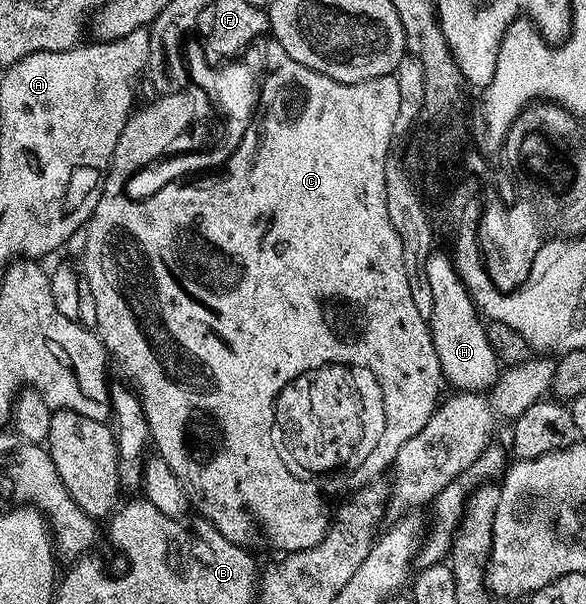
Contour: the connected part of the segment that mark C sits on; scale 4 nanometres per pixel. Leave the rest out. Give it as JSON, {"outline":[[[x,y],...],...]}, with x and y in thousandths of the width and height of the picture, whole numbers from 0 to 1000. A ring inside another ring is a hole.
{"outline":[[[464,66],[464,68],[459,68],[459,76],[457,76],[457,78],[454,78],[454,79],[452,79],[452,83],[451,83],[451,89],[452,89],[452,93],[454,93],[454,94],[457,94],[457,109],[459,109],[459,113],[461,113],[461,114],[464,114],[464,124],[461,124],[461,126],[459,126],[459,129],[457,129],[457,131],[454,131],[454,132],[452,132],[452,131],[449,131],[449,136],[447,136],[447,141],[445,141],[445,144],[444,144],[444,161],[442,161],[442,164],[440,164],[440,174],[439,174],[439,179],[437,179],[437,187],[435,187],[435,189],[432,189],[432,190],[430,190],[430,202],[428,202],[428,204],[427,204],[427,205],[425,205],[425,207],[423,207],[423,210],[422,210],[422,212],[420,212],[420,219],[418,219],[418,220],[416,220],[416,224],[415,224],[415,225],[413,225],[413,232],[411,232],[411,233],[410,233],[410,237],[408,237],[408,238],[406,238],[406,245],[404,245],[404,247],[403,247],[403,250],[401,250],[401,252],[398,252],[398,253],[396,253],[396,255],[394,255],[394,258],[392,258],[392,260],[389,260],[389,267],[387,267],[387,268],[384,268],[384,270],[382,270],[382,273],[381,273],[381,275],[377,275],[377,276],[374,276],[374,280],[370,280],[370,281],[369,281],[369,283],[367,283],[367,285],[348,285],[348,286],[343,286],[343,288],[341,288],[341,290],[340,290],[340,291],[328,291],[328,293],[323,293],[323,298],[321,298],[321,303],[317,303],[317,305],[316,305],[316,306],[314,306],[314,308],[294,308],[294,306],[292,306],[292,305],[283,305],[283,311],[280,311],[280,321],[273,321],[273,320],[270,320],[270,318],[263,318],[263,325],[256,325],[256,326],[254,326],[254,328],[220,328],[220,326],[218,326],[218,323],[217,323],[217,321],[213,321],[213,318],[212,318],[212,303],[213,303],[213,301],[217,301],[217,300],[218,300],[218,293],[220,293],[220,291],[222,291],[222,290],[224,290],[224,288],[227,288],[227,286],[229,286],[229,285],[235,285],[235,283],[237,283],[237,281],[239,281],[239,280],[242,280],[242,278],[244,278],[244,275],[254,275],[254,273],[256,273],[256,272],[258,272],[258,270],[259,270],[259,268],[271,268],[271,267],[273,267],[273,263],[275,263],[275,262],[283,262],[283,260],[288,260],[288,258],[299,258],[299,257],[302,257],[302,255],[317,255],[317,253],[323,253],[323,252],[334,252],[334,250],[340,250],[340,248],[341,248],[341,247],[343,247],[343,242],[341,242],[341,233],[345,233],[345,232],[346,232],[346,228],[348,228],[348,227],[352,227],[352,225],[353,225],[353,222],[355,222],[355,200],[358,200],[358,199],[360,199],[360,195],[362,195],[362,189],[363,189],[363,195],[365,195],[365,177],[363,177],[363,174],[362,174],[362,167],[360,167],[360,166],[358,166],[358,164],[355,164],[355,161],[353,161],[353,159],[352,159],[352,152],[345,152],[345,146],[338,146],[338,144],[336,144],[336,142],[331,142],[331,141],[326,141],[326,139],[321,139],[321,141],[316,141],[316,142],[317,142],[317,146],[314,146],[314,144],[312,144],[312,146],[300,146],[300,147],[295,147],[295,149],[294,149],[294,151],[295,151],[295,154],[297,154],[297,157],[300,157],[300,162],[307,162],[307,189],[280,189],[280,182],[273,182],[273,164],[271,164],[271,161],[270,161],[270,159],[266,159],[266,161],[261,161],[261,162],[259,162],[259,164],[258,164],[258,167],[254,167],[254,169],[253,169],[253,175],[246,175],[246,177],[242,177],[242,179],[241,179],[241,182],[239,182],[239,177],[237,177],[237,180],[234,180],[234,182],[232,182],[232,184],[230,184],[230,185],[229,185],[229,187],[227,187],[227,189],[225,189],[225,190],[224,190],[224,192],[220,192],[220,195],[218,195],[218,197],[217,197],[217,199],[215,199],[215,212],[208,212],[208,225],[201,225],[201,245],[195,245],[195,258],[193,258],[193,260],[191,260],[191,270],[189,270],[189,272],[186,272],[186,275],[184,275],[184,285],[183,285],[183,288],[179,288],[179,291],[177,291],[177,306],[176,306],[176,310],[174,310],[174,313],[172,313],[172,316],[171,316],[171,329],[169,329],[169,331],[167,331],[167,338],[166,338],[166,339],[164,339],[164,343],[162,343],[162,344],[160,344],[160,351],[159,351],[159,353],[157,353],[157,359],[155,359],[155,361],[152,361],[152,363],[150,363],[150,366],[148,366],[148,369],[147,369],[147,379],[145,379],[145,381],[143,381],[143,382],[142,382],[142,387],[140,387],[140,396],[142,396],[142,394],[143,394],[143,447],[142,447],[142,440],[140,440],[140,460],[142,460],[142,465],[143,465],[143,467],[145,467],[145,469],[147,469],[147,480],[148,480],[148,485],[152,485],[152,487],[157,487],[157,488],[159,488],[159,490],[160,490],[160,497],[162,497],[162,498],[164,498],[164,538],[162,538],[162,541],[160,541],[160,545],[162,545],[162,548],[164,548],[164,551],[166,551],[166,553],[169,553],[169,555],[171,555],[171,565],[172,565],[172,566],[176,566],[176,570],[177,570],[177,578],[179,578],[179,579],[183,579],[183,581],[184,581],[184,584],[186,584],[186,588],[189,588],[189,591],[191,591],[191,593],[193,593],[193,594],[196,594],[196,598],[198,598],[198,593],[200,593],[200,596],[201,596],[201,598],[205,598],[205,599],[206,599],[206,603],[208,603],[208,604],[212,604],[212,613],[213,613],[213,616],[215,616],[215,618],[218,618],[218,619],[220,619],[220,623],[222,623],[222,624],[225,624],[225,626],[227,626],[227,629],[229,629],[229,631],[232,631],[232,636],[230,636],[230,634],[229,634],[229,639],[230,639],[230,644],[232,644],[232,646],[234,646],[234,647],[235,647],[235,654],[237,654],[237,661],[239,661],[239,667],[241,667],[241,671],[242,671],[242,672],[244,672],[244,674],[246,674],[246,682],[247,682],[247,689],[249,689],[249,695],[251,695],[251,697],[253,697],[253,707],[254,707],[254,709],[256,709],[256,715],[258,715],[258,717],[259,717],[259,722],[258,722],[258,727],[256,727],[256,732],[258,732],[258,737],[259,737],[259,738],[261,738],[261,740],[263,740],[263,745],[265,745],[265,738],[266,738],[266,745],[265,745],[265,750],[266,750],[266,752],[268,752],[268,753],[271,753],[271,757],[275,757],[275,758],[280,758],[280,760],[282,760],[282,762],[283,762],[283,768],[290,768],[290,775],[292,775],[292,776],[294,776],[294,780],[295,780],[295,781],[297,781],[297,788],[304,788],[304,795],[305,795],[305,796],[307,796],[307,800],[311,800],[311,803],[312,803],[312,805],[314,805],[314,806],[317,806],[317,808],[319,808],[319,810],[321,810],[321,811],[323,811],[323,813],[326,813],[326,816],[328,816],[328,818],[329,818],[329,820],[333,820],[333,825],[331,825],[331,838],[333,838],[333,843],[334,843],[334,838],[336,838],[336,841],[338,841],[338,843],[341,843],[341,851],[343,851],[343,854],[345,854],[345,856],[348,856],[348,858],[350,858],[350,861],[352,861],[352,863],[355,863],[355,864],[362,864],[362,871],[363,871],[363,873],[362,873],[362,874],[360,874],[360,876],[362,876],[362,877],[363,877],[363,879],[367,879],[367,882],[370,882],[370,884],[375,884],[375,886],[379,886],[379,887],[381,887],[381,889],[382,889],[382,891],[384,891],[384,892],[386,892],[386,894],[387,894],[387,896],[389,896],[389,897],[398,897],[398,899],[399,899],[399,901],[406,901],[406,902],[408,902],[408,904],[415,904],[415,906],[418,906],[418,907],[423,907],[423,906],[428,906],[428,902],[427,902],[427,901],[428,901],[428,897],[430,897],[430,896],[433,896],[433,894],[435,894],[435,891],[437,891],[437,871],[444,871],[444,884],[445,884],[445,887],[447,887],[447,889],[451,889],[451,891],[452,891],[452,894],[454,894],[454,896],[457,896],[457,897],[459,897],[459,901],[461,901],[461,902],[464,902],[464,904],[466,904],[466,907],[468,907],[468,909],[471,909],[471,911],[478,911],[478,912],[476,912],[476,914],[497,914],[497,912],[500,912],[500,911],[520,911],[520,909],[522,909],[522,907],[536,907],[536,904],[538,904],[538,902],[539,902],[539,901],[543,901],[543,899],[544,899],[544,897],[548,897],[548,894],[551,894],[551,892],[553,892],[553,889],[555,889],[555,887],[556,887],[556,884],[558,884],[558,881],[560,881],[560,876],[561,876],[561,869],[563,869],[563,841],[561,841],[561,848],[560,848],[560,833],[563,833],[563,826],[565,826],[565,825],[567,825],[567,823],[568,823],[568,820],[567,820],[567,818],[565,818],[565,815],[536,815],[536,818],[543,818],[543,825],[536,825],[536,821],[529,821],[529,825],[526,825],[526,828],[512,828],[512,825],[505,825],[505,818],[495,818],[495,808],[491,808],[491,811],[490,811],[490,815],[488,815],[488,821],[486,821],[486,823],[485,823],[485,825],[483,825],[483,828],[474,828],[474,825],[471,825],[471,742],[474,742],[474,748],[478,748],[478,752],[481,752],[481,748],[491,748],[491,735],[498,735],[498,730],[497,730],[497,728],[488,728],[488,722],[495,722],[495,719],[498,719],[498,715],[502,715],[502,719],[505,719],[505,722],[509,722],[509,725],[505,725],[505,722],[502,722],[502,728],[505,728],[505,732],[502,732],[502,735],[509,735],[509,742],[505,742],[505,748],[512,748],[512,738],[519,738],[519,748],[522,748],[522,738],[534,738],[534,742],[536,742],[536,743],[538,743],[538,745],[541,745],[541,743],[543,743],[543,742],[546,742],[546,735],[543,735],[543,732],[546,732],[546,709],[549,709],[549,699],[543,699],[543,689],[544,689],[544,692],[724,692],[724,694],[727,694],[727,695],[734,695],[734,689],[735,689],[735,687],[737,687],[737,684],[739,684],[739,682],[742,682],[742,679],[744,679],[744,674],[746,674],[746,671],[747,671],[747,667],[749,667],[749,666],[751,666],[751,664],[753,664],[753,659],[754,659],[754,651],[753,651],[753,652],[751,652],[751,639],[753,639],[753,641],[754,641],[754,621],[753,621],[753,616],[751,616],[751,604],[749,604],[749,603],[747,603],[747,583],[741,583],[741,563],[739,563],[739,561],[737,561],[737,553],[735,553],[735,550],[734,550],[734,548],[732,548],[732,546],[730,546],[730,530],[729,530],[729,528],[727,528],[727,526],[724,526],[724,525],[722,525],[722,523],[720,523],[720,517],[713,517],[713,510],[712,510],[712,508],[710,508],[710,507],[708,507],[708,503],[706,503],[706,497],[705,497],[705,493],[701,493],[701,492],[700,492],[700,470],[698,470],[698,469],[696,469],[696,459],[695,459],[695,457],[693,457],[693,444],[691,444],[691,442],[689,442],[689,432],[688,432],[688,430],[686,430],[686,417],[684,417],[684,416],[683,416],[683,399],[681,399],[681,397],[679,397],[679,384],[672,384],[672,371],[666,371],[666,349],[662,349],[662,346],[659,346],[659,278],[660,278],[660,276],[662,276],[662,270],[664,270],[664,267],[666,267],[666,257],[662,257],[662,253],[666,253],[666,252],[667,252],[667,248],[669,248],[669,233],[672,233],[672,199],[674,199],[674,197],[676,197],[676,194],[677,194],[677,192],[679,192],[679,172],[681,172],[681,171],[683,171],[683,161],[681,161],[681,159],[679,159],[679,132],[677,132],[677,131],[676,131],[676,126],[674,126],[674,121],[666,121],[666,123],[660,123],[660,124],[659,124],[659,126],[645,126],[645,127],[643,127],[643,129],[633,129],[633,131],[631,131],[631,132],[618,132],[618,134],[616,134],[616,136],[578,136],[578,134],[577,134],[577,132],[570,132],[570,131],[568,131],[568,129],[565,129],[565,127],[563,127],[563,126],[556,126],[556,124],[555,124],[555,123],[551,123],[551,121],[549,121],[549,119],[543,119],[543,118],[541,118],[541,116],[538,116],[538,114],[536,114],[536,113],[522,113],[522,106],[509,106],[509,99],[502,99],[502,93],[488,93],[488,79],[481,79],[481,73],[474,73],[474,71],[473,71],[473,70],[469,70],[469,66]],[[471,687],[474,687],[474,689],[498,689],[498,699],[491,699],[491,705],[469,705],[469,702],[468,702],[468,699],[469,699],[469,689],[471,689]]]}

